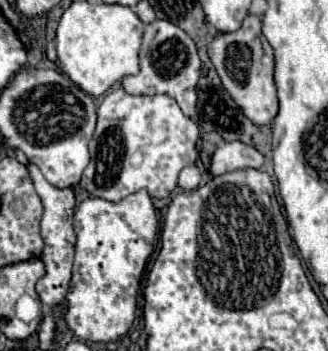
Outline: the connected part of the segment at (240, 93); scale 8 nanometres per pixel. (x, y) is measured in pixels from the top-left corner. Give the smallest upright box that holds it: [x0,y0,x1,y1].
[208,16,278,124]

